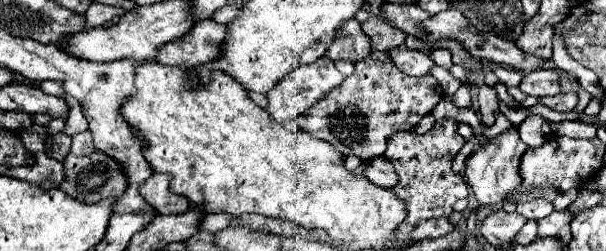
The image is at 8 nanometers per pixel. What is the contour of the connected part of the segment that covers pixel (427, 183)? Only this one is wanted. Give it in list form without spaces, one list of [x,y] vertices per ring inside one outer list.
[[[439,119],[433,127],[433,131],[427,131],[425,135],[415,135],[411,131],[399,131],[395,133],[389,143],[387,143],[387,151],[385,151],[385,159],[389,159],[399,175],[399,183],[397,187],[393,187],[397,191],[397,195],[401,195],[401,199],[405,199],[407,205],[407,217],[405,223],[401,223],[401,227],[397,229],[397,235],[407,235],[417,221],[421,219],[431,219],[431,217],[449,217],[449,213],[453,211],[453,203],[457,199],[465,199],[467,197],[467,183],[461,175],[453,173],[451,163],[455,159],[455,155],[461,151],[461,147],[465,145],[465,139],[457,133],[457,121],[455,119]]]

